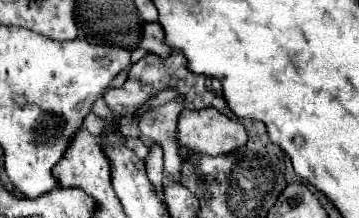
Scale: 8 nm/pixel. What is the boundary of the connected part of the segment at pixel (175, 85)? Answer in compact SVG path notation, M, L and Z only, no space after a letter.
M175 50L167 56L167 60L159 60L157 56L145 56L137 64L133 64L127 82L121 88L109 88L105 92L105 104L115 116L123 118L137 114L153 96L157 96L163 90L175 90L177 96L183 98L187 110L205 108L205 76L191 76L191 72L187 72L183 54Z

